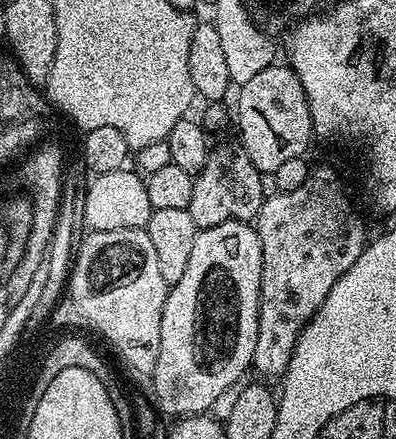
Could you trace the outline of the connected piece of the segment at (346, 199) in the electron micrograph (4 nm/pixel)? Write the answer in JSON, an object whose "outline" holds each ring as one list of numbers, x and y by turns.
{"outline":[[311,167,304,186,291,192,275,191,274,196,267,195,262,209,256,217,256,227,262,247,262,277,260,278,260,314,258,315,258,337,254,351,253,371,262,376,281,378,286,372,292,350,304,326,320,310,328,290,336,286,338,279,360,258,366,249,368,235,366,224,360,213,354,209,350,196,346,193,346,184,334,168]]}

